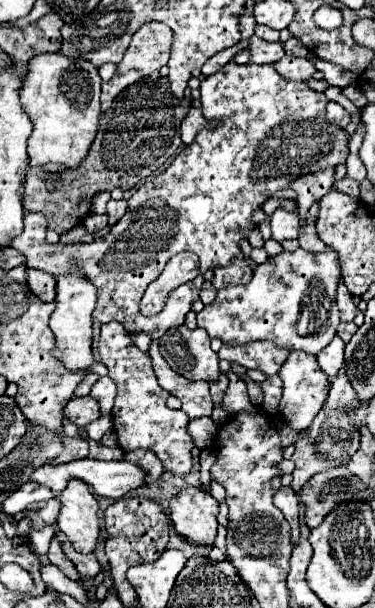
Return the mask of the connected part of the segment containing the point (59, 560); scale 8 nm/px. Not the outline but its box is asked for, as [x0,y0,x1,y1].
[49,540,79,580]

